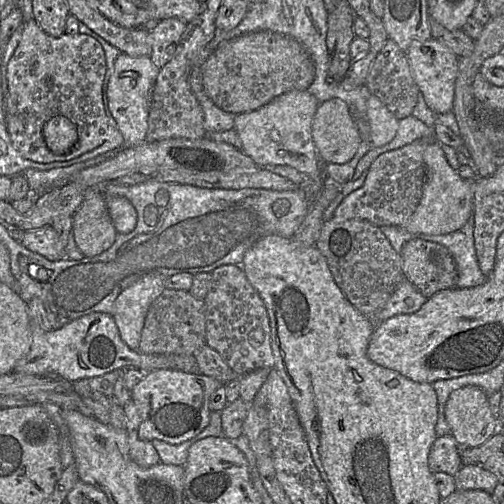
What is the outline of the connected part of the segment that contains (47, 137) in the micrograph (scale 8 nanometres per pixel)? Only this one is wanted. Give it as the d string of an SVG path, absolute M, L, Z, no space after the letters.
M61 115L49 119L42 133L48 149L57 155L68 153L78 140L76 125Z

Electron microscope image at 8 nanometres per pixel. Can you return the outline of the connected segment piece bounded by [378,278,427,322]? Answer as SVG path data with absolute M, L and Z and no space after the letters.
M406 278L402 279L385 306L378 314L378 321L400 314L412 314L427 301L421 292Z

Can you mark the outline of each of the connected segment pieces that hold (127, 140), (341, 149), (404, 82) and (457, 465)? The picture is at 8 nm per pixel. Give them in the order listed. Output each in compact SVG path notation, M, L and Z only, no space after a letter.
M121 52L114 65L108 85L108 109L120 130L124 146L136 146L146 141L152 91L159 75L150 56L130 56Z
M339 98L319 104L312 122L312 138L324 163L344 164L350 161L361 143L349 106Z
M387 39L381 51L375 56L365 85L398 120L412 115L420 91L412 77L406 52L403 52L393 40Z
M451 434L437 437L428 456L428 466L431 472L444 472L455 476L463 466L461 451L462 447Z

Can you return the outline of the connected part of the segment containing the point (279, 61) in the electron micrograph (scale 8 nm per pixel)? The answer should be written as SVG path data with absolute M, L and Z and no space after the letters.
M272 31L248 33L221 42L202 66L206 94L224 111L247 113L293 90L307 90L315 77L313 61L296 39Z

